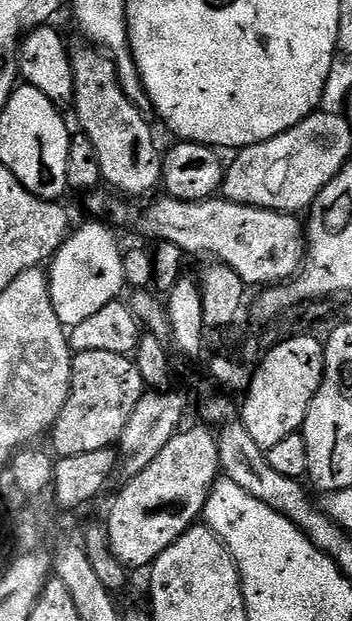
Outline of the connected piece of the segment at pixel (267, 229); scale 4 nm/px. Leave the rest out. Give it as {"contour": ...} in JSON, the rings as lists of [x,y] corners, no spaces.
{"contour":[[[98,187],[84,197],[92,220],[110,227],[134,225],[153,243],[175,243],[187,255],[206,253],[214,262],[231,267],[249,287],[272,287],[291,281],[305,263],[307,229],[302,218],[291,213],[231,203],[220,196],[205,201],[180,201],[168,195],[161,195],[141,213],[137,206],[140,204],[108,187]]]}

